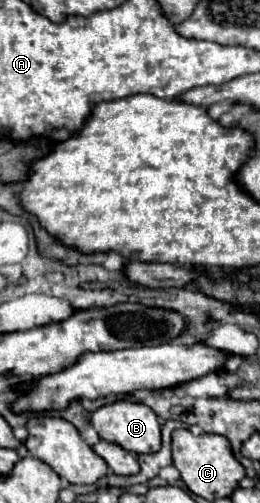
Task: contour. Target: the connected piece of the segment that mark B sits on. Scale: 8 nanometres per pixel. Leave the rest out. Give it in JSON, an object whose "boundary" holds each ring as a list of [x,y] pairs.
{"boundary":[[[118,400],[118,402],[106,404],[96,412],[92,412],[92,426],[102,440],[114,442],[128,452],[152,454],[160,450],[160,424],[152,408],[148,408],[146,404],[130,402],[130,400]]]}

